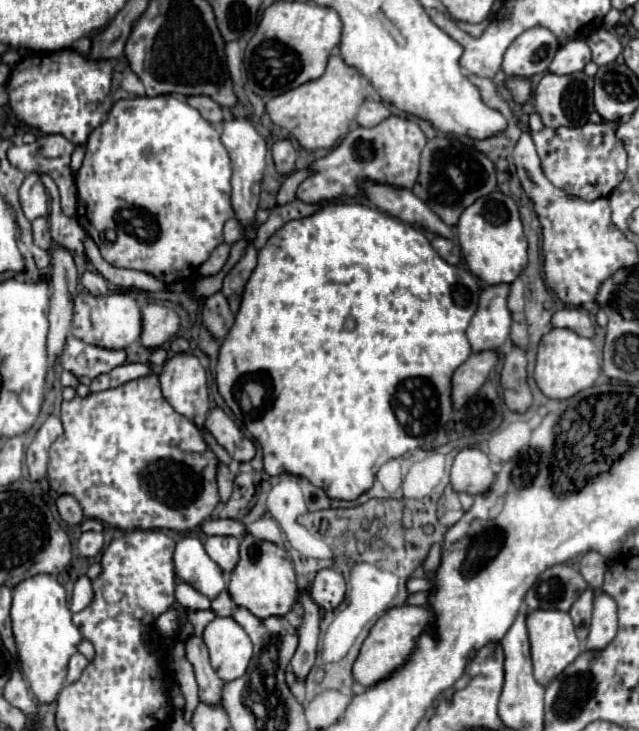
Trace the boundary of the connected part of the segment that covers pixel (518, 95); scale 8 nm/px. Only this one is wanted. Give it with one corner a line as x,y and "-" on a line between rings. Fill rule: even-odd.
510,77
504,81
502,87
510,93
512,101
518,105
524,105
532,97
532,81
528,77

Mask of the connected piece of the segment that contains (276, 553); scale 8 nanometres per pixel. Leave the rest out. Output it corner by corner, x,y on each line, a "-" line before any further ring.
246,535
240,543
240,561
230,573
228,593
238,607
248,609
260,619
268,619
272,615
286,615
298,601
294,565
282,547
256,539
254,535

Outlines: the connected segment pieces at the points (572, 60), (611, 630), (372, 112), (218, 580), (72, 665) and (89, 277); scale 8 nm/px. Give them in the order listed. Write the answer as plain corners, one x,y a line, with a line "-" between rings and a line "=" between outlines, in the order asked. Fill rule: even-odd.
574,39
574,41
564,43
558,49
558,53
556,53
554,61
550,63
548,71
556,73
556,75
570,75
570,73
582,71
588,61
590,61
590,49
588,49
586,41
=
594,591
594,615
592,615
592,625
590,625
590,635
586,641
586,649
604,649
612,641
618,629
618,607
616,601
604,593
604,591
=
366,101
358,113
358,125
362,127
372,127
378,125
380,121
384,121
386,117
390,117
390,111
384,103
376,103
376,101
=
186,537
176,545
174,565
176,575
184,583
192,585
211,600
226,589
222,569
208,557
204,545
194,537
=
74,653
72,657
70,657
70,663
68,663
68,675
66,675
66,683
70,685
70,683
76,683
78,679
80,679
80,675
82,675
82,671
84,671
84,667
88,665
88,661
86,661
86,657
82,655
82,653
=
84,271
84,275
80,277
80,281
82,281
84,289
88,293
92,293
92,295
106,295
108,293
106,279
100,273
96,273
96,271

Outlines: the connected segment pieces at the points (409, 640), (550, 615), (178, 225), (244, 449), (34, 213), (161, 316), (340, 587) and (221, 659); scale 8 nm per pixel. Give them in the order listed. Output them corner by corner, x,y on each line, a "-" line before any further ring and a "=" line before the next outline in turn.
402,605
402,607
394,607
388,609
378,621
376,625
370,629
368,637
364,639
360,653
354,661
352,667
352,677
356,683
370,687
374,683
378,683
380,679
388,677
394,669
398,669
412,653
416,639
422,631
428,631
428,623
432,621
432,613
428,607
410,607
410,605
=
556,609
530,611
526,625
528,625
528,635
530,635
530,645
532,645
534,677
536,677
536,681
540,681
546,687
582,653
580,639
576,637
572,619
566,611
556,611
=
174,95
120,99
108,113
106,123
92,131
88,139
84,163
76,177
76,219
110,265
146,271
172,285
194,275
224,241
222,227
232,219
230,177
232,165
220,141
220,131
186,101
=
214,407
208,413
206,429
230,453
232,459
244,463
244,461
250,461
254,457
254,453
256,453
254,443
236,427
236,423
220,407
=
28,173
20,187
20,205
26,219
34,221
48,213
48,193
38,173
=
156,303
146,305
142,309
142,317
144,317
142,343
144,343
144,347
150,347
150,349
164,345
180,329
178,313
164,305
156,305
=
322,569
312,581
312,599
318,607
324,609
336,609
346,595
346,583
340,571
336,569
=
216,617
204,629
210,663
222,681
234,681
246,673
252,659
252,641
232,617

